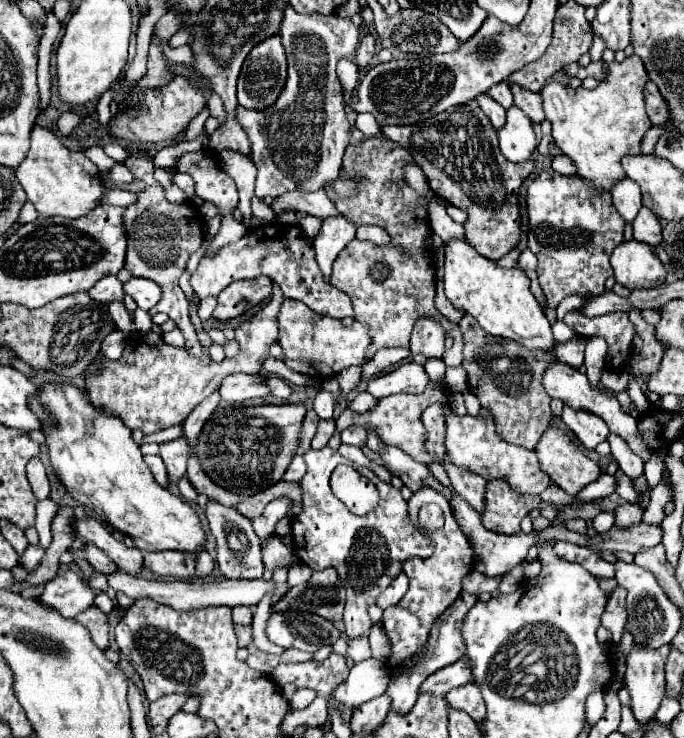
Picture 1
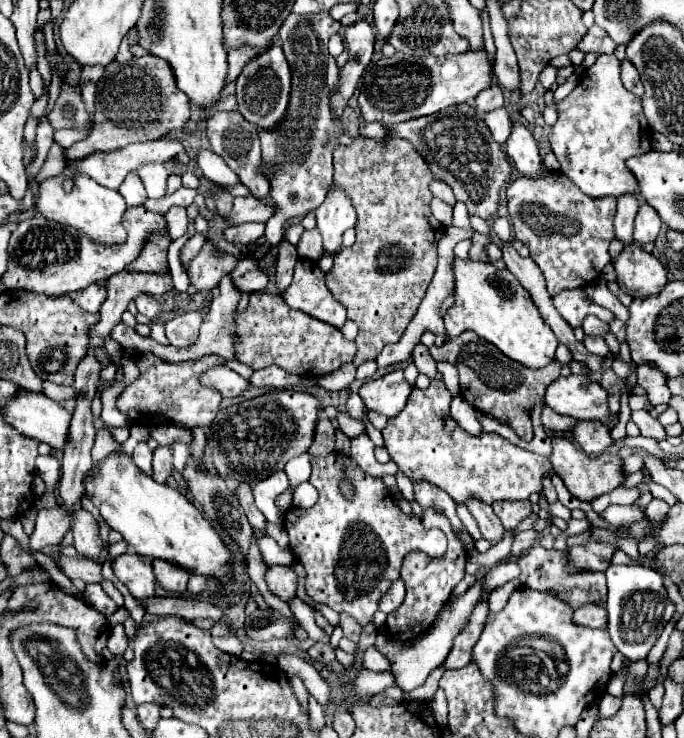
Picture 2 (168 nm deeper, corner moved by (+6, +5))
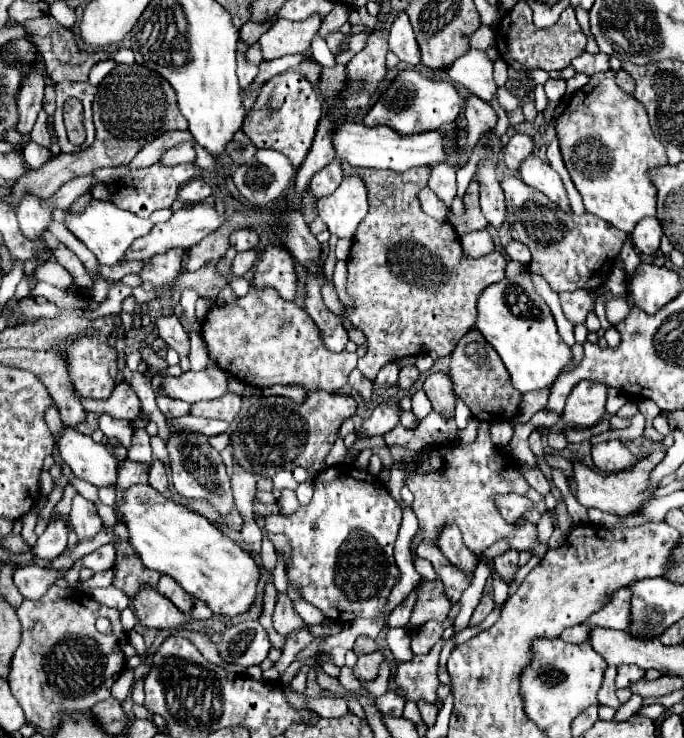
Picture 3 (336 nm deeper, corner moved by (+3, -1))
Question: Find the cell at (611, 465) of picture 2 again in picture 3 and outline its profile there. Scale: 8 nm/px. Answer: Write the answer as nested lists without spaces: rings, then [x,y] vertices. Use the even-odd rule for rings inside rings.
[[[655,450],[651,456],[639,460],[631,468],[619,470],[619,472],[613,472],[613,474],[601,474],[601,472],[589,468],[583,462],[573,462],[573,480],[577,484],[575,498],[585,508],[599,508],[599,510],[615,514],[615,516],[629,516],[629,514],[633,514],[641,508],[641,504],[645,500],[643,492],[645,492],[647,482],[649,482],[649,472],[653,470],[653,466],[657,462],[661,462],[661,458],[663,458],[661,450]]]

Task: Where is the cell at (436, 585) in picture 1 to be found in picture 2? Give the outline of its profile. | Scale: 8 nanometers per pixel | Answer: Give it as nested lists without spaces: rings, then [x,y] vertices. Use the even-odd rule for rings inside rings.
[[[426,508],[424,510],[424,528],[440,528],[446,538],[448,538],[448,550],[444,556],[440,558],[432,558],[428,554],[420,554],[420,552],[412,552],[404,558],[402,564],[402,580],[406,584],[406,598],[402,602],[402,606],[394,612],[388,614],[386,626],[388,626],[388,634],[396,640],[412,640],[416,636],[420,636],[428,626],[432,626],[432,622],[436,620],[438,612],[444,608],[444,604],[450,598],[450,592],[454,590],[454,586],[464,578],[464,564],[466,564],[466,550],[462,546],[462,542],[456,538],[456,534],[450,528],[448,518],[444,518],[444,514]]]

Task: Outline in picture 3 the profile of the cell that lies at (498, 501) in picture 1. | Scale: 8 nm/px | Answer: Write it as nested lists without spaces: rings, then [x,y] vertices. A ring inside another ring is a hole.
[[[507,494],[507,496],[497,496],[497,504],[499,504],[499,512],[501,516],[513,524],[517,522],[525,512],[531,510],[533,502],[525,496],[515,496],[515,494]]]

